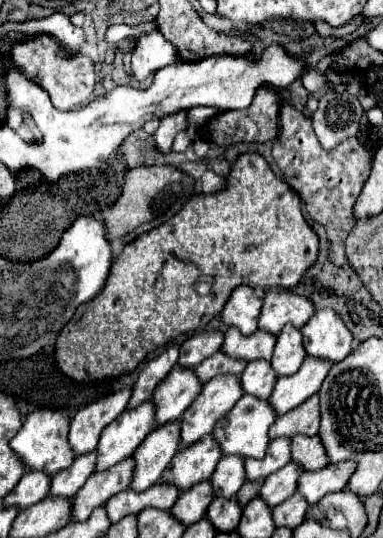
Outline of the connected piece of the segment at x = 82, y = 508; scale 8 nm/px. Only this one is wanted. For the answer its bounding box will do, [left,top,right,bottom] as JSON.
[73,458,133,520]

